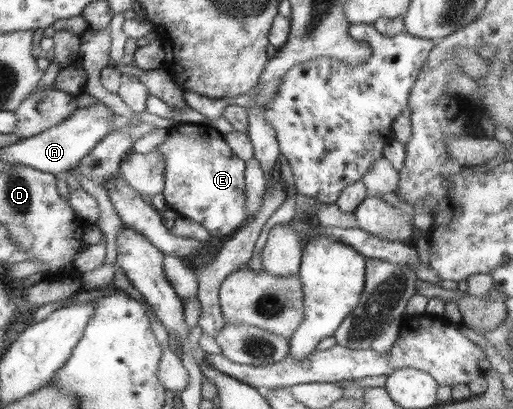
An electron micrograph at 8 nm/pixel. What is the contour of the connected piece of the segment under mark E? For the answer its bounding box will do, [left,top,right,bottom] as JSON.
[156,124,247,238]

